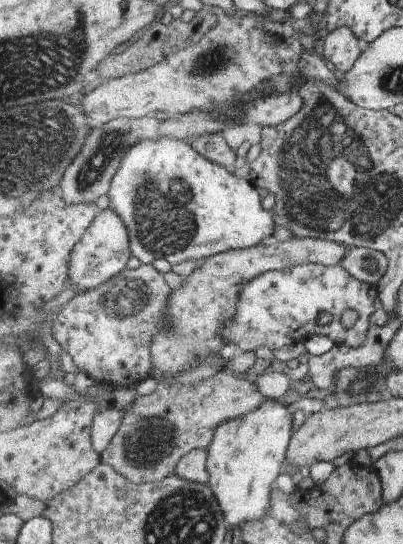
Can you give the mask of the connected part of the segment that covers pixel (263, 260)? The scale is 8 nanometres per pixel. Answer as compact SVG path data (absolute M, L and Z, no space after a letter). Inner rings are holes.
M292 237L285 242L272 242L269 245L227 251L206 259L190 276L185 278L182 288L170 294L170 306L166 308L168 326L160 328L160 334L152 340L152 366L154 374L160 374L160 380L170 374L178 374L184 368L194 366L198 360L206 360L210 352L220 352L227 344L222 338L222 326L234 318L238 312L238 296L242 288L252 278L268 270L283 270L300 264L314 262L322 265L342 264L348 254L346 244L311 237Z

